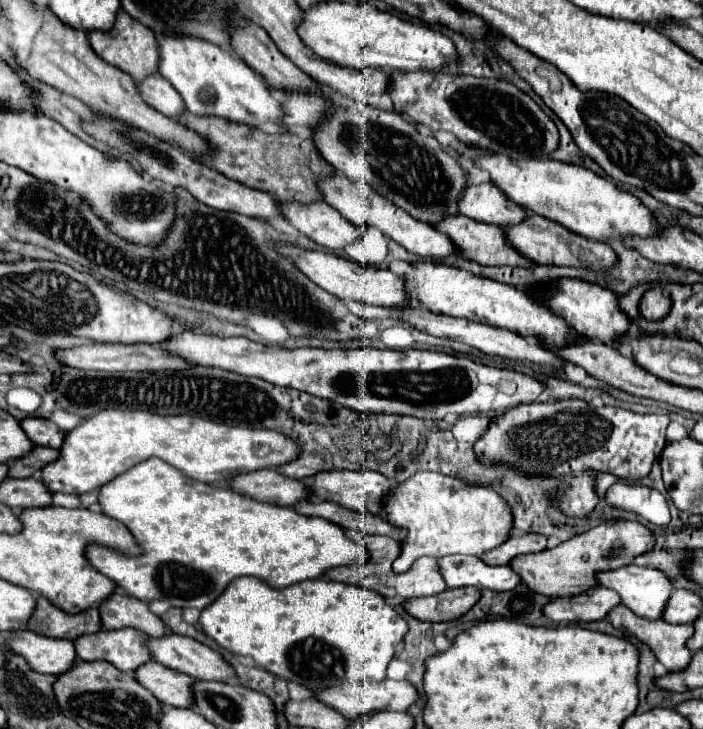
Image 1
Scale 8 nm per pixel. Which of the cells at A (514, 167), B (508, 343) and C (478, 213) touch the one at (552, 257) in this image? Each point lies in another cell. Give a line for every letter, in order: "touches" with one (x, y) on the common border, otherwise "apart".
A: touches (565, 227)
B: apart
C: touches (516, 222)

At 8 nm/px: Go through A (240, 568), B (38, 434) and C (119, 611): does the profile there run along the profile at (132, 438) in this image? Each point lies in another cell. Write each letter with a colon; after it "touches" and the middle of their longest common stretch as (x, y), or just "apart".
A: touches (165, 462)
B: touches (63, 441)
C: apart

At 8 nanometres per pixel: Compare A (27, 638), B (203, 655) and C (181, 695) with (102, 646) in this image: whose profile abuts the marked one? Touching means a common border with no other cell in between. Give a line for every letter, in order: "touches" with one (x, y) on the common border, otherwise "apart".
A: touches (75, 651)
B: touches (150, 649)
C: touches (141, 666)

